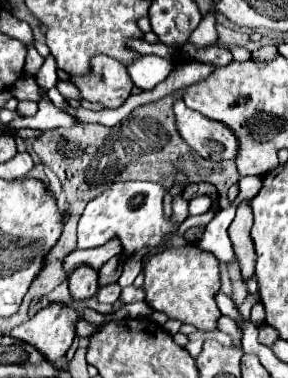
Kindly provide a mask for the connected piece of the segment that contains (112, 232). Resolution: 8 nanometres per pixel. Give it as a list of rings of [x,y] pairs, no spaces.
[[[115,183],[111,193],[103,191],[101,197],[87,203],[77,223],[77,249],[99,247],[113,237],[121,241],[129,255],[139,251],[143,245],[149,245],[149,249],[153,249],[153,245],[161,245],[163,237],[177,229],[177,223],[169,223],[169,219],[163,217],[163,197],[163,183]]]

